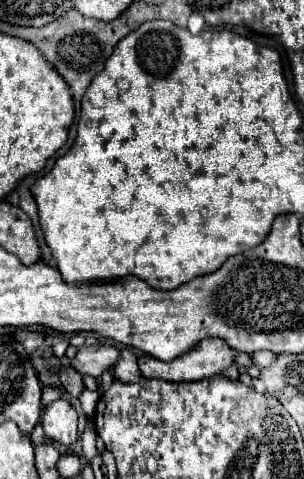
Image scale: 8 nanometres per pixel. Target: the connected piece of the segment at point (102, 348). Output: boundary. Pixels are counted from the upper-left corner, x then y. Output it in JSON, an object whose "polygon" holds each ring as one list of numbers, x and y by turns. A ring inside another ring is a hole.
{"polygon":[[82,345,82,347,78,347,78,353,70,361,70,365,82,375,100,377,106,369,116,365,118,355,120,355,118,349,112,345,96,345,96,347]]}

